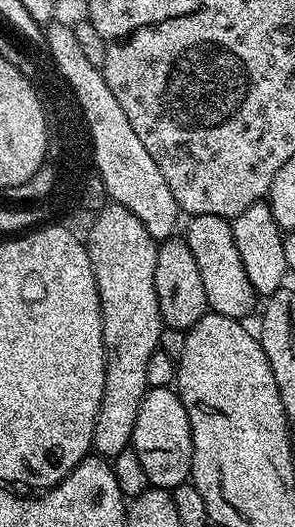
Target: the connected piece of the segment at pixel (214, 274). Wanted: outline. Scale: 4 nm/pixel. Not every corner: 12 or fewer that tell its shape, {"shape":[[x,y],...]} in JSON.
{"shape":[[191,216],[184,239],[209,312],[246,319],[256,294],[232,224]]}

